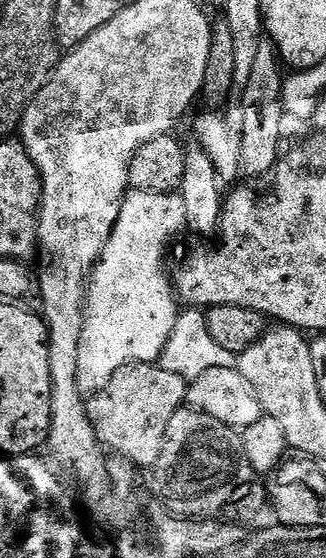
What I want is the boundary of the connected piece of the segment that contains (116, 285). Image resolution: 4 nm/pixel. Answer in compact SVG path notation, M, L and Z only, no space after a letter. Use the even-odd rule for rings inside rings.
M133 189L127 190L126 196L124 197L124 201L120 205L120 215L116 217L116 225L112 229L112 233L108 237L108 241L104 245L104 249L100 253L97 262L94 264L94 267L91 268L88 274L88 282L86 284L86 306L84 308L84 314L82 317L82 332L80 333L80 355L78 360L76 361L76 381L80 385L80 389L82 390L83 395L89 397L94 395L100 389L104 387L106 382L108 381L108 377L112 377L112 373L116 373L116 369L120 369L126 363L153 363L155 360L159 358L162 350L165 347L165 343L169 339L169 334L172 333L173 326L176 325L177 317L180 312L180 303L176 298L174 293L174 285L171 279L171 276L168 274L168 267L166 271L166 250L170 247L170 242L173 241L174 235L178 235L181 231L185 232L187 230L186 218L184 217L184 201L182 200L181 195L177 193L152 193L151 191L135 191Z

